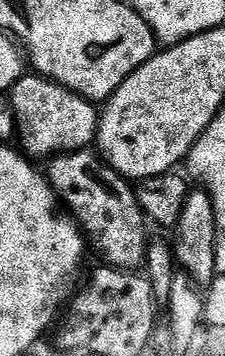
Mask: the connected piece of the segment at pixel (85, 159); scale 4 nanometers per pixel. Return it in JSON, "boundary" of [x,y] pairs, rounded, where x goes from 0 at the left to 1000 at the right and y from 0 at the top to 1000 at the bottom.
{"boundary":[[[409,416],[249,433],[213,455],[209,508],[267,573],[360,635],[382,669],[471,722],[489,747],[591,761],[649,730],[653,612],[618,581],[596,522],[538,497]]]}

